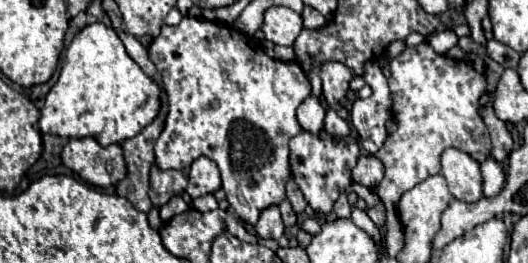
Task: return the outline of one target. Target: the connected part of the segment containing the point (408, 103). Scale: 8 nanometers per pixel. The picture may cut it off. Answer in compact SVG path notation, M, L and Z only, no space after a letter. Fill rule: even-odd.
M422 42L418 46L406 48L402 54L392 58L390 72L392 74L388 78L388 86L392 94L392 114L398 128L394 134L388 136L384 148L376 154L386 166L384 180L376 188L376 194L386 204L386 210L394 212L398 196L404 194L404 190L410 190L418 182L440 172L440 154L446 148L458 148L470 154L476 162L484 162L490 156L490 132L478 112L480 96L486 92L486 78L482 72L476 72L474 66L470 66L468 62L436 54L428 42Z

